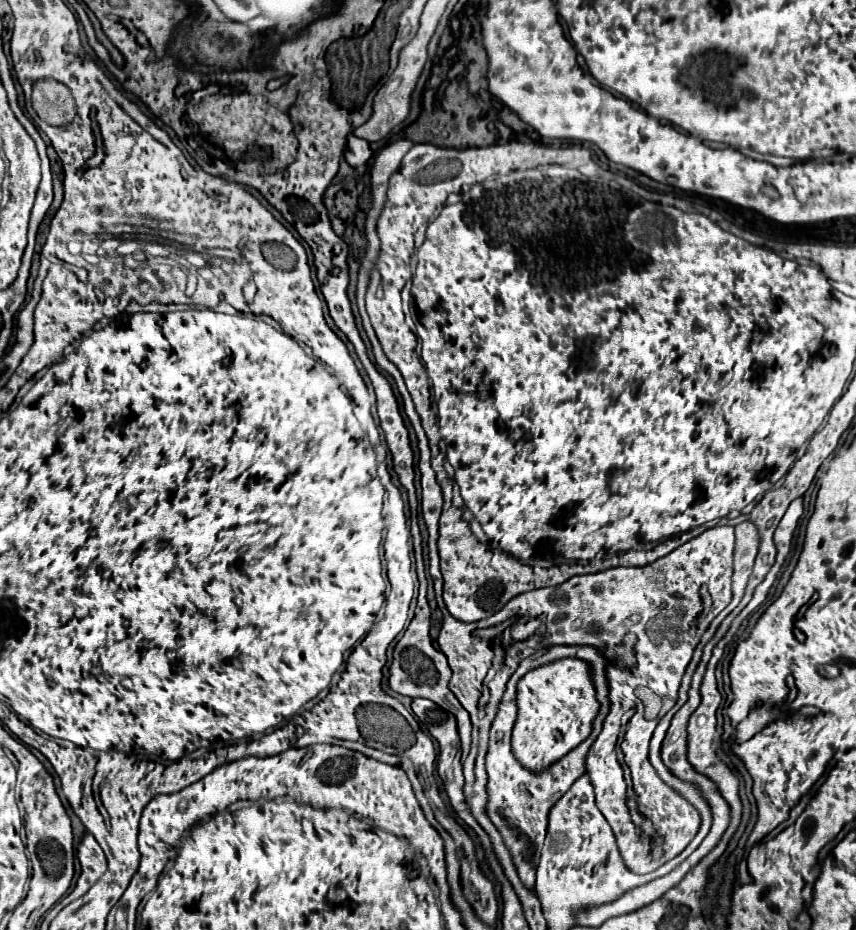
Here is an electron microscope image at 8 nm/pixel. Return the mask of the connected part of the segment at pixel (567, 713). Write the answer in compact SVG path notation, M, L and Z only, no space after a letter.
M565 658L527 672L517 684L519 716L513 728L513 752L529 770L541 770L591 734L591 722L597 716L599 702L589 676L589 664L577 658Z

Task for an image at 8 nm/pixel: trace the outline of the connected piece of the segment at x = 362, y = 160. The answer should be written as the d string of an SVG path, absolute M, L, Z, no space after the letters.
M347 136L347 148L345 148L345 160L351 166L363 166L373 156L367 140L359 140L357 136Z

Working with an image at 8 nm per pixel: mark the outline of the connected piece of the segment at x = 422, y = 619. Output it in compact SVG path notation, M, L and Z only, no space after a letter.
M425 590L419 592L417 598L417 608L415 608L415 618L411 620L413 628L407 628L399 642L393 648L393 662L389 666L389 688L397 694L409 696L409 698L429 698L433 700L437 706L441 706L443 710L451 712L457 718L457 726L459 726L459 736L461 736L461 750L463 750L463 760L469 754L469 746L471 746L471 720L469 720L469 712L459 704L459 700L455 698L455 694L449 690L449 678L451 678L451 668L447 664L447 658L441 650L435 650L429 638L429 604L425 598Z

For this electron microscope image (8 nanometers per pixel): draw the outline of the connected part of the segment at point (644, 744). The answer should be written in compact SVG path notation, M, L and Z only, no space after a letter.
M645 720L643 724L635 724L635 728L627 728L627 736L623 738L623 754L625 754L625 762L631 770L631 780L633 780L633 790L635 790L635 798L639 804L639 812L645 818L649 818L653 822L655 830L665 838L663 840L663 856L661 856L661 860L655 862L655 868L657 868L665 860L671 860L677 854L681 854L683 848L693 840L693 836L699 830L699 814L683 796L679 796L675 790L671 790L657 776L657 772L653 770L653 766L647 760L649 740L651 740L655 726L657 726L657 720Z

